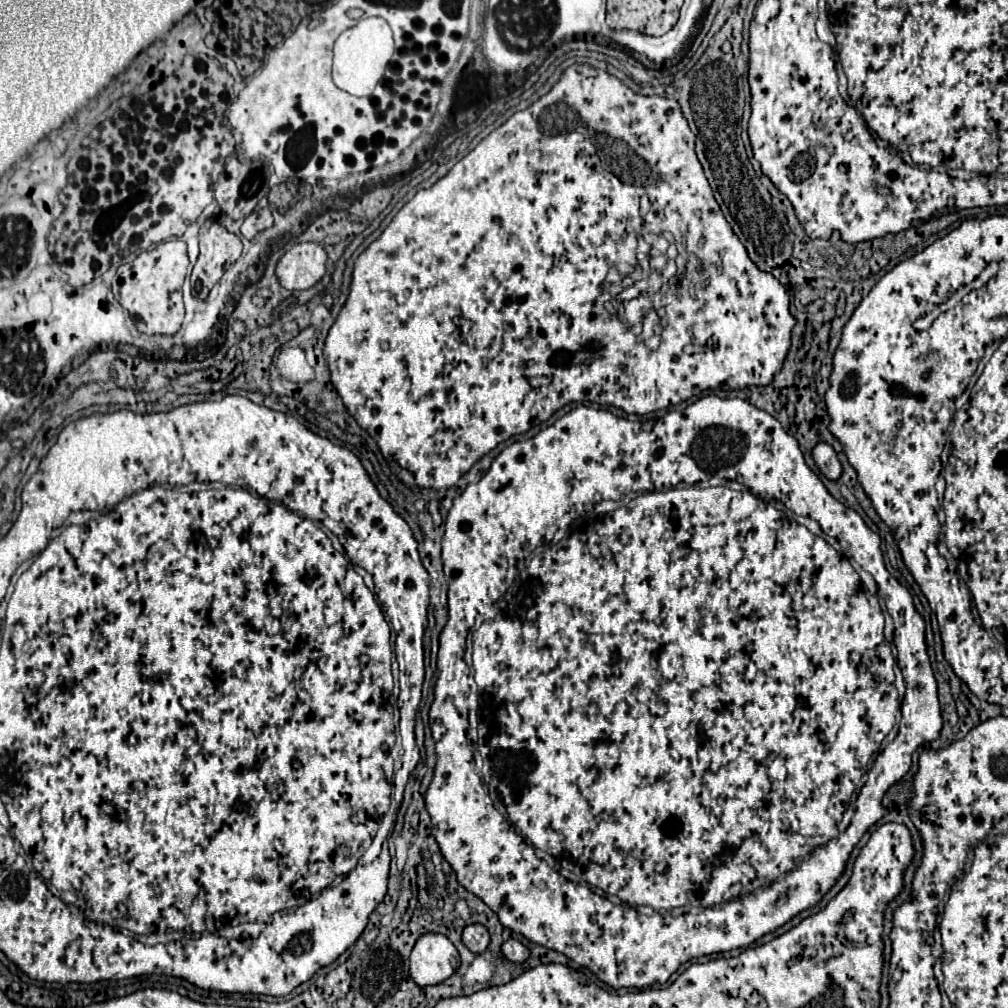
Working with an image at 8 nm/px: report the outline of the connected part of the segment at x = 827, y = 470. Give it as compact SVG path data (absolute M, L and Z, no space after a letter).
M818 443L812 451L812 457L824 477L828 477L832 481L836 481L840 477L840 473L842 473L840 461L836 457L836 451L828 443Z

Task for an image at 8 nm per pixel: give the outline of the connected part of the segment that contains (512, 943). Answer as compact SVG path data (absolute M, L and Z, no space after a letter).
M516 939L504 941L502 953L504 953L504 957L506 957L508 961L512 961L512 963L524 963L524 961L530 957L530 949L524 947L524 945L522 945L520 941L516 941Z

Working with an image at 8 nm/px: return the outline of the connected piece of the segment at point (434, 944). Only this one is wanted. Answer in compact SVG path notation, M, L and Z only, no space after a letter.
M438 933L422 935L410 955L410 975L416 985L438 985L456 973L460 955L452 941Z

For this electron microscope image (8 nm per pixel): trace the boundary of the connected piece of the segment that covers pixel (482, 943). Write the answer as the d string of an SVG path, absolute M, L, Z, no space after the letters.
M474 923L474 925L468 925L468 927L464 929L462 941L464 941L464 945L466 945L472 953L478 955L478 953L484 953L484 951L486 951L486 947L488 947L488 943L490 943L490 935L488 935L488 931L486 931L484 925Z

